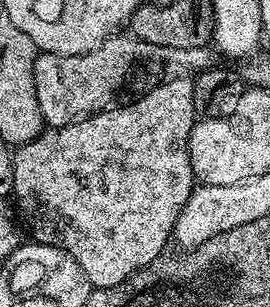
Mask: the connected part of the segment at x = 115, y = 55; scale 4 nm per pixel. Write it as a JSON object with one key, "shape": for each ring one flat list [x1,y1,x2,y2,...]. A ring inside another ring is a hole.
{"shape":[[111,36,97,46,76,56,64,56,63,54,39,53,34,59,34,87,36,88,36,100,40,104,42,121,47,127,67,126,73,122,79,122,82,118,90,118,93,114,99,114,101,110,107,109,110,102,118,94,118,89,126,82,126,77,134,70,137,62,155,62,167,70,170,78,190,78,197,76,204,70,211,69,209,45,200,48,168,48,142,42,133,36]]}

